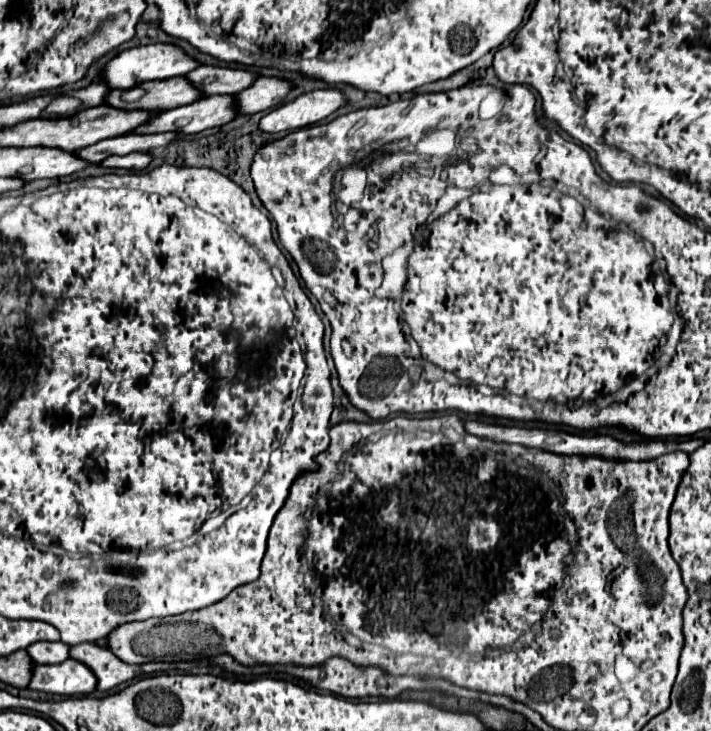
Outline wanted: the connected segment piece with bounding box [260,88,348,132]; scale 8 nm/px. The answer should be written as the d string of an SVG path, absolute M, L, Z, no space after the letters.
M322 88L306 92L296 100L270 110L260 120L260 126L264 132L292 132L316 124L320 120L326 120L346 102L348 98L340 88Z

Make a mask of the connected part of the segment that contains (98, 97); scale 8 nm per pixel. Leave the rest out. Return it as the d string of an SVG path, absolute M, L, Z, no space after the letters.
M90 84L88 88L76 90L74 96L82 100L82 108L94 108L94 106L104 104L108 92L110 92L110 88L104 84Z

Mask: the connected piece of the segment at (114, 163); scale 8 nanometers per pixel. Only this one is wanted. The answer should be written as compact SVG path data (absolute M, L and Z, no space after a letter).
M130 152L126 156L110 156L102 162L102 166L110 166L110 168L126 168L126 170L146 170L146 166L152 162L152 154L144 154L144 152Z

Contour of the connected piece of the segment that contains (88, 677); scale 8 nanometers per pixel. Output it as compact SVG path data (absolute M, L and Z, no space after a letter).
M66 660L52 666L36 666L34 678L30 680L32 690L42 690L60 696L84 696L96 690L98 678L80 660Z

